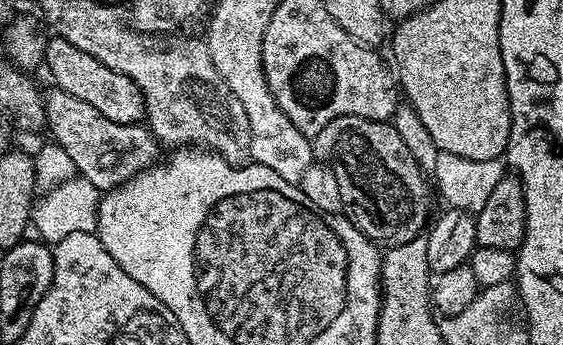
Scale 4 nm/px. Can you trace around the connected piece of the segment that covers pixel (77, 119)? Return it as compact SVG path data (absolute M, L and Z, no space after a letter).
M57 88L45 91L46 126L53 141L68 156L71 167L98 191L115 190L132 176L144 172L159 161L160 143L142 124L116 124L100 116L92 104Z

